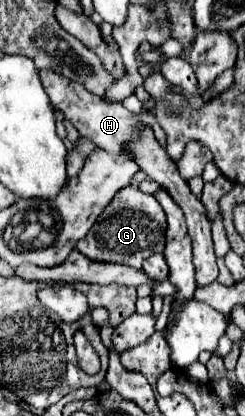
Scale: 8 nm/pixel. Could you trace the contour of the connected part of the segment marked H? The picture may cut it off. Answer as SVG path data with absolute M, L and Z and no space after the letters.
M41 70L39 76L41 76L43 88L45 88L45 92L47 92L49 100L51 100L51 106L55 110L59 110L65 116L65 120L69 120L83 138L91 140L97 148L101 148L105 152L111 152L111 154L127 152L133 158L133 162L139 166L139 170L143 170L149 176L149 180L155 180L161 188L165 188L169 192L169 196L181 206L181 210L185 214L187 228L189 228L189 236L193 240L193 266L195 266L197 286L207 286L207 284L215 282L219 270L217 270L217 262L215 262L217 258L215 258L215 252L213 252L211 224L205 218L203 204L189 190L189 184L181 178L181 174L177 170L177 162L159 144L159 140L155 138L153 128L143 124L139 120L139 116L129 112L121 102L99 98L99 96L91 94L83 84L71 82L63 74L57 74L53 70Z

